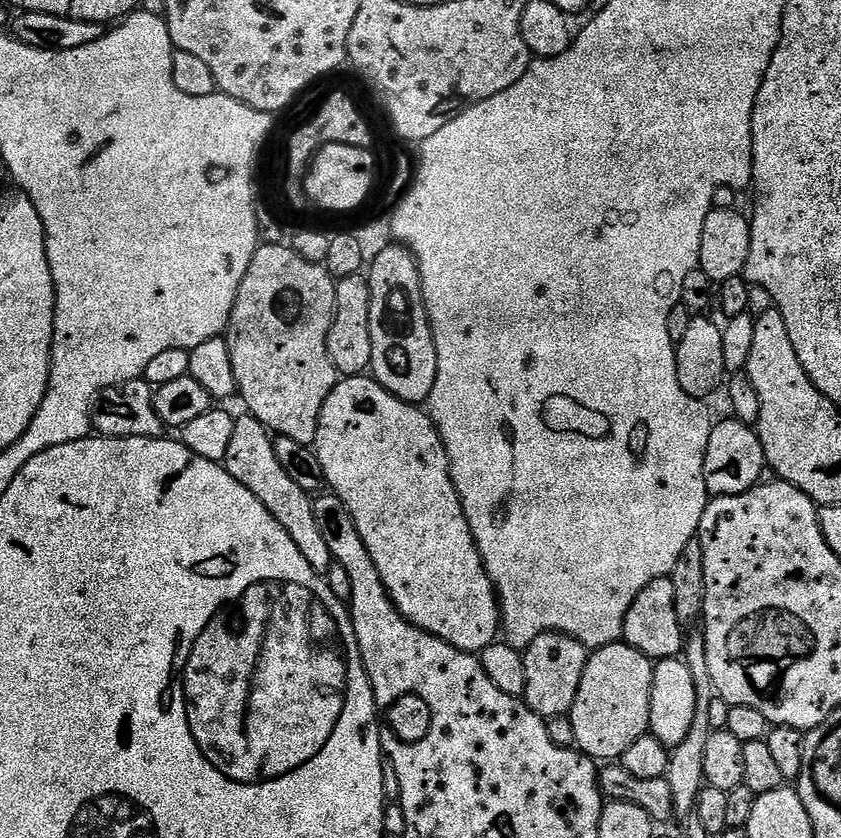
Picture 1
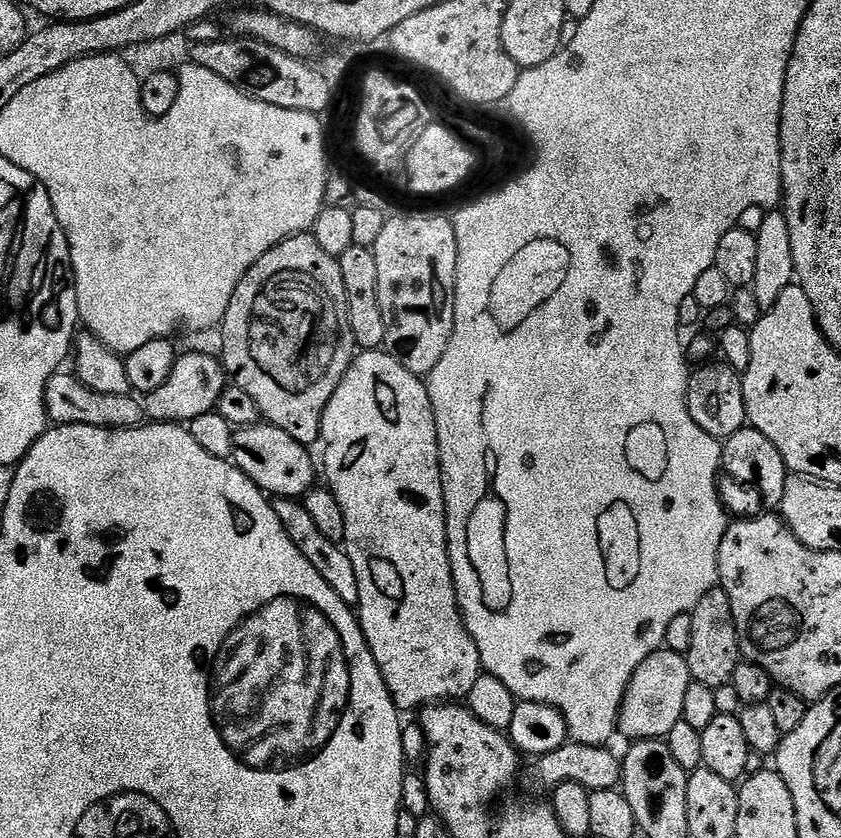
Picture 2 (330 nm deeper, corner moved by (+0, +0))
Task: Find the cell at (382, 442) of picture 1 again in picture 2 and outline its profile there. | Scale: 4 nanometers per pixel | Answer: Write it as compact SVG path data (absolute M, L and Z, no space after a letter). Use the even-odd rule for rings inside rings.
M364 350L357 355L353 360L352 365L346 370L346 374L342 378L342 382L338 386L338 390L334 390L334 394L330 398L330 402L324 411L322 418L322 430L320 431L320 440L324 444L324 464L322 460L322 476L328 479L326 488L332 492L342 510L342 518L345 519L345 536L342 541L344 552L350 558L350 562L354 562L354 574L358 574L358 619L360 621L360 629L364 631L366 642L370 646L370 650L374 654L374 662L378 662L378 670L382 674L382 678L386 682L386 686L390 690L393 702L396 703L397 709L401 713L407 714L411 708L415 710L423 709L425 706L431 706L441 702L460 702L468 697L470 690L474 690L474 682L478 682L478 678L482 674L480 666L480 655L478 654L478 646L474 642L474 638L466 630L464 625L464 615L460 613L458 606L458 598L456 597L456 587L454 586L454 578L452 577L452 567L450 566L450 558L448 557L448 523L446 522L446 514L444 513L444 479L442 478L442 470L440 469L440 455L438 454L438 430L436 429L436 419L434 418L434 410L430 406L430 394L428 393L428 385L423 379L414 374L410 374L410 370L406 370L406 366L402 366L402 362L398 362L396 357L387 350Z

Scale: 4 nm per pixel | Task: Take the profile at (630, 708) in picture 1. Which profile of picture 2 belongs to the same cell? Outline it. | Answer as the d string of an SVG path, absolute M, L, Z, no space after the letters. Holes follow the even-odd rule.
M665 646L650 654L650 658L634 670L634 678L630 678L630 686L620 707L619 735L629 736L632 742L667 738L670 730L674 730L674 726L684 719L686 690L693 683L685 653L671 652Z

